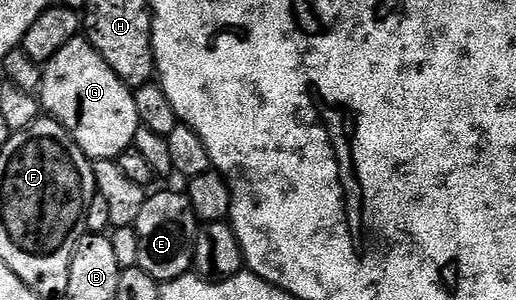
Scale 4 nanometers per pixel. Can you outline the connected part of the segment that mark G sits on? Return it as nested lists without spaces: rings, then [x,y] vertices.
[[[78,37],[67,45],[63,45],[63,49],[55,53],[53,60],[44,64],[43,72],[39,88],[39,102],[44,114],[56,123],[62,123],[65,126],[67,133],[75,141],[75,145],[79,145],[79,149],[89,160],[117,160],[124,151],[133,147],[133,139],[137,136],[138,127],[141,126],[139,113],[135,109],[133,91],[116,75],[111,65],[103,61],[101,54],[89,44],[88,39]]]

